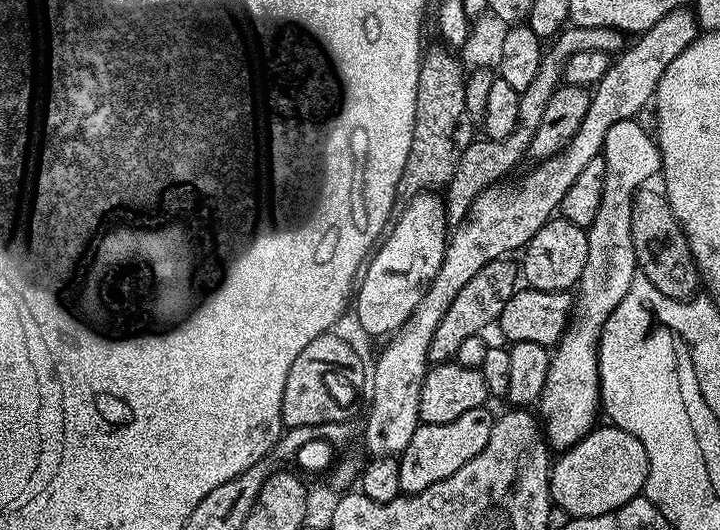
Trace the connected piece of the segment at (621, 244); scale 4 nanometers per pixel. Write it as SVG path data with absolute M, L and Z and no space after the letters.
M636 118L614 122L614 126L606 130L602 153L602 202L598 204L594 222L586 230L586 270L582 270L582 278L574 296L574 311L568 330L551 349L552 361L546 374L546 386L538 401L542 431L549 445L556 450L573 448L597 423L596 412L598 416L602 404L598 374L600 335L618 302L626 298L630 282L638 275L632 241L632 198L651 181L648 180L651 176L659 177L662 172L660 145L656 143L653 133L649 129L647 132L640 122Z

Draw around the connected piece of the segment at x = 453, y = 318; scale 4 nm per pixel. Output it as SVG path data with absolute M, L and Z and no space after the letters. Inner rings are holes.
M508 258L492 260L482 266L482 270L478 270L478 274L474 274L474 278L470 278L470 282L462 286L462 290L458 290L458 298L450 302L450 310L446 310L442 322L438 322L438 330L434 330L428 351L428 359L433 365L451 361L466 338L481 335L485 331L483 328L488 328L491 324L493 327L499 321L506 302L510 302L510 298L518 290L518 268L510 261Z

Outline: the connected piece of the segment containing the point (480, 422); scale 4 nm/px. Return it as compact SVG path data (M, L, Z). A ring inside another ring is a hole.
M487 407L466 410L454 422L445 424L421 423L414 438L410 438L410 446L401 452L400 461L400 490L401 493L411 494L421 492L442 478L450 478L454 470L458 470L467 460L482 454L484 447L490 442L490 430L494 419L493 413L488 413Z

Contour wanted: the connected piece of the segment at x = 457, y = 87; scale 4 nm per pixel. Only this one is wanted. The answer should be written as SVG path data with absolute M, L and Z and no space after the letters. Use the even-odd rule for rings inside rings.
M447 47L432 48L423 53L418 74L418 94L416 95L416 125L412 135L410 154L406 158L406 166L402 170L402 178L398 178L397 197L411 198L421 192L443 189L454 178L454 170L458 170L458 161L466 154L466 146L474 139L474 125L470 122L470 114L466 110L466 68L461 57Z

